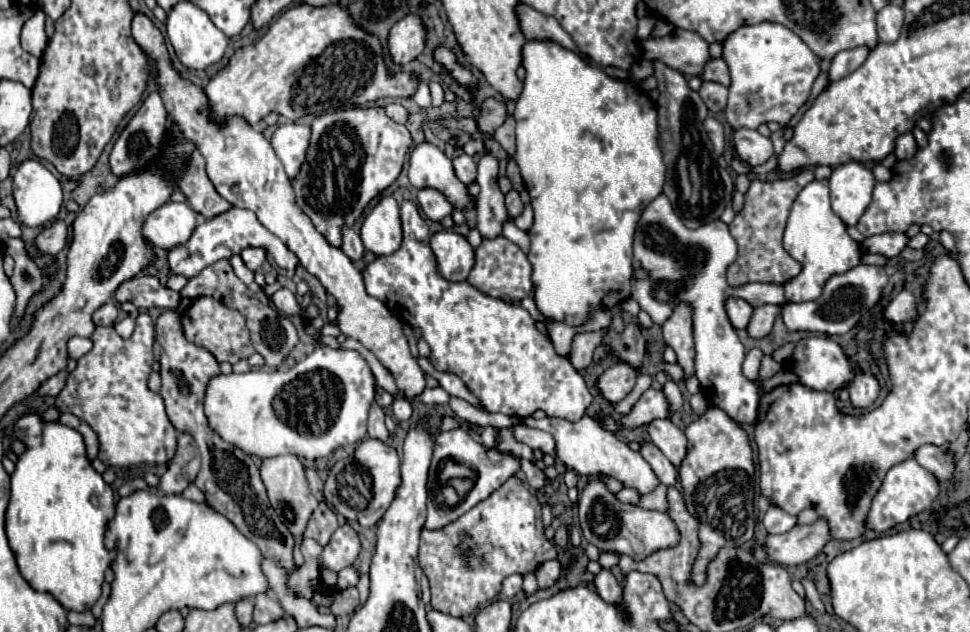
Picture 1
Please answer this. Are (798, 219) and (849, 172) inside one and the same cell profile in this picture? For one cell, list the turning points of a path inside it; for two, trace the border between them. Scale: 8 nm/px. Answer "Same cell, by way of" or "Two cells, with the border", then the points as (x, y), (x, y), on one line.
Two cells, with the border (828, 180), (831, 208), (848, 227)

